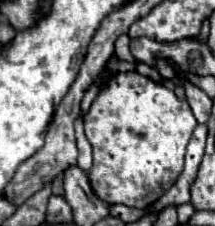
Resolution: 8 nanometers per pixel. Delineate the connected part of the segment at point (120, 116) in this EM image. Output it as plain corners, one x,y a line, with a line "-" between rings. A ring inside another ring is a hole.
136,71
130,73
116,73
106,87
98,93
92,101
88,113
84,115
84,129
86,137
94,151
94,165
90,169
90,185
94,193
108,201
110,205
122,203
126,207
146,209
148,205
156,203
178,179
184,167
184,153
186,145
192,137
196,127
196,119
186,99
178,99
176,93
150,77
144,77

